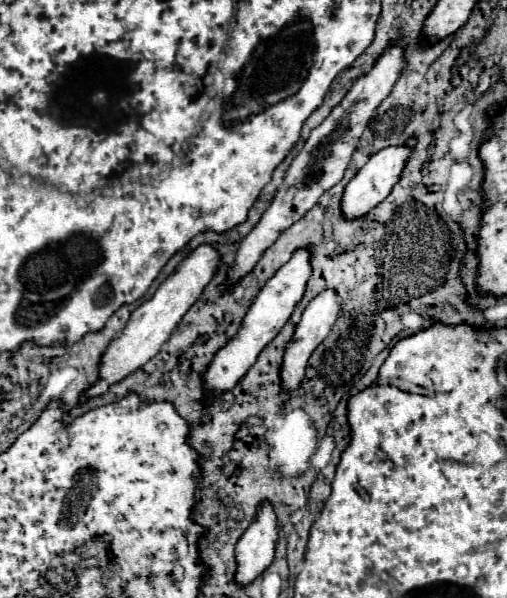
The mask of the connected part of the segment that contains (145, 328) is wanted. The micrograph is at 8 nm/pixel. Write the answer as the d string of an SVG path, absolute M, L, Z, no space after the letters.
M200 245L194 251L190 251L180 261L180 265L174 269L174 273L170 277L166 277L166 281L158 287L158 291L152 295L152 299L142 303L132 313L126 329L110 343L110 347L106 349L106 353L104 353L104 357L100 361L100 379L98 379L98 383L92 385L80 397L80 401L86 401L88 397L102 395L104 391L108 391L108 387L112 383L124 379L126 375L134 373L144 363L148 363L160 351L160 347L168 341L168 337L172 335L176 325L182 321L186 311L198 301L198 297L202 295L204 287L212 281L218 265L220 265L220 253L212 245Z

